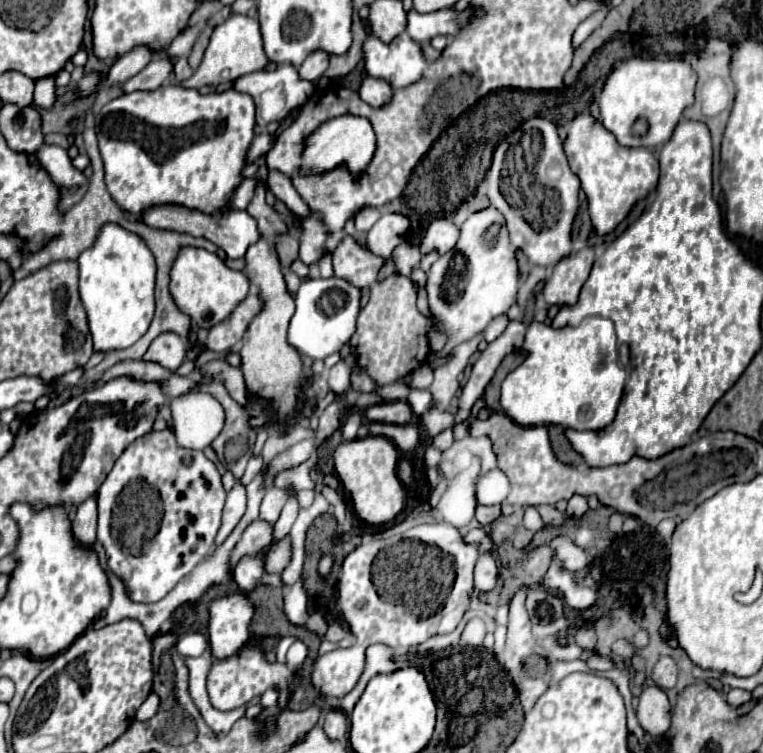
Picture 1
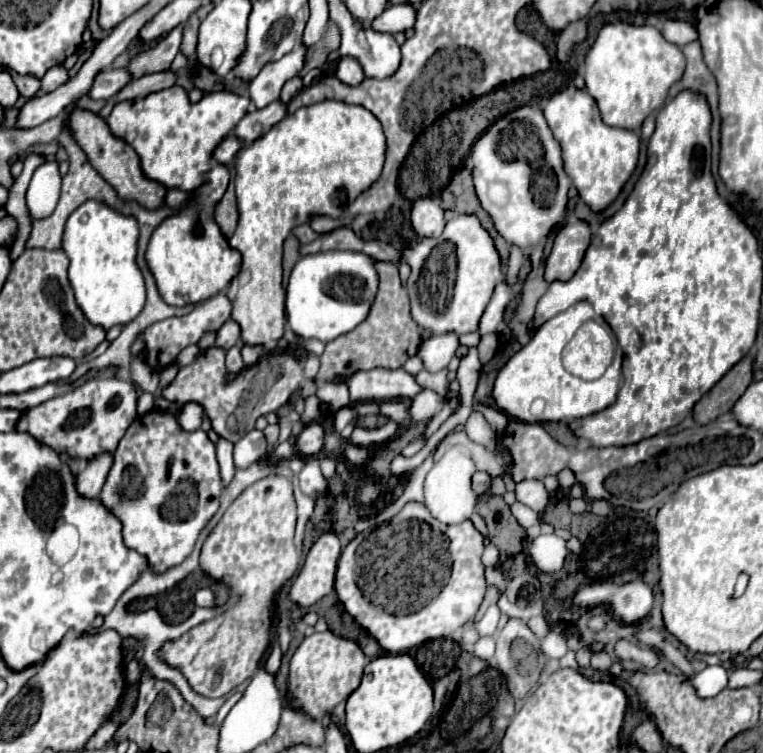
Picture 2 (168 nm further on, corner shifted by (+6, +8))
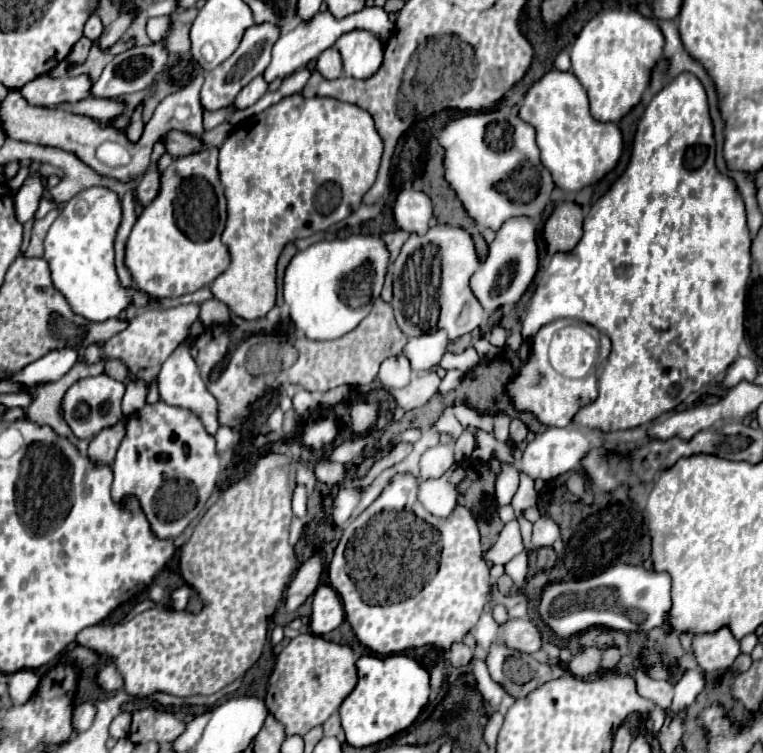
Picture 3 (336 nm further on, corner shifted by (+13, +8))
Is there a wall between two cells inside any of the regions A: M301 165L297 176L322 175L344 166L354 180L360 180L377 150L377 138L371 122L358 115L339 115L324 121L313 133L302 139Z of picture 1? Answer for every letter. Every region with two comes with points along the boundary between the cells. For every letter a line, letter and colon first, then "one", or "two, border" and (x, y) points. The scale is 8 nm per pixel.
A: one

